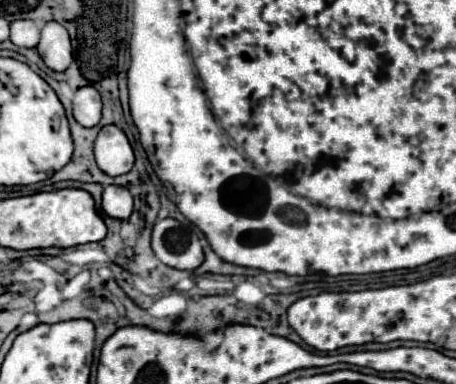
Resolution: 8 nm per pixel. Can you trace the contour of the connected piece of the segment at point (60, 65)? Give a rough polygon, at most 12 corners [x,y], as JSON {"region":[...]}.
{"region":[[54,20],[42,26],[36,48],[50,70],[72,62],[68,30]]}

